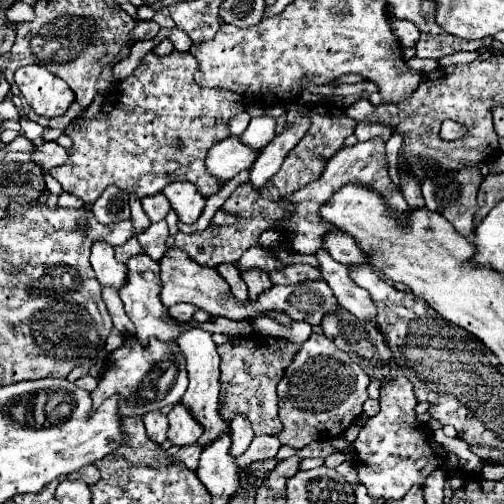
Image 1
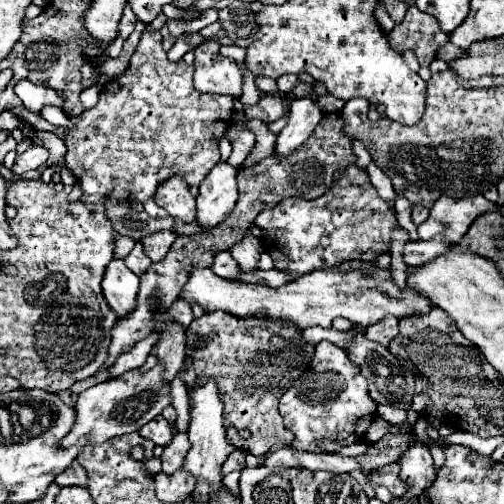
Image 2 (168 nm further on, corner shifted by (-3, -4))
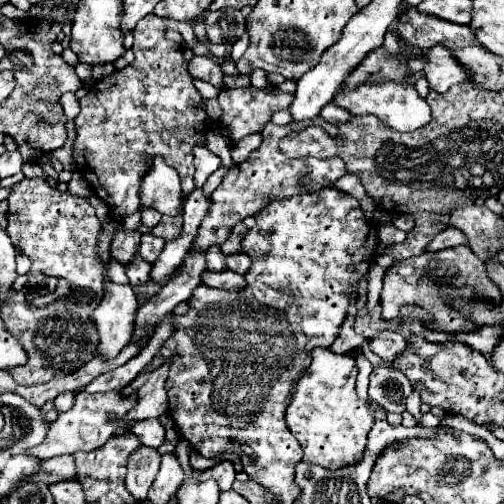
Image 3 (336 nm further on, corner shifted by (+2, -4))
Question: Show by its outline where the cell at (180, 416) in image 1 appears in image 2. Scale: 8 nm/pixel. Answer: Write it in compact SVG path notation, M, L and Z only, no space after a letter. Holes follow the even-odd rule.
M178 431L174 435L174 439L164 447L164 453L160 457L162 459L162 471L164 473L174 473L182 465L188 449L190 449L190 441L186 437L186 431L184 433Z

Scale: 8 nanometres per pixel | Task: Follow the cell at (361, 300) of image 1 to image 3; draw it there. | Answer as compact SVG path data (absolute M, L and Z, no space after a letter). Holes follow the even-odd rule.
M395 331L379 333L379 337L371 341L371 351L389 363L395 361L395 357L401 355L405 349L407 349L407 339Z

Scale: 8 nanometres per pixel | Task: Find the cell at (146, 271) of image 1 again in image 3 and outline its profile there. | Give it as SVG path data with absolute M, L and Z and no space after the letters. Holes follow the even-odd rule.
M161 365L161 369L153 373L141 373L121 391L121 397L129 397L131 393L137 393L137 405L121 421L143 421L143 419L159 417L167 411L167 393L163 387L167 373L169 373L169 365Z

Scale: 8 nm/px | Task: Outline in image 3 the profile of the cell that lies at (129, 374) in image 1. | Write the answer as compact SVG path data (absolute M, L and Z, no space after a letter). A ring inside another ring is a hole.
M81 391L75 399L75 405L65 411L59 413L59 417L49 425L47 429L47 437L41 445L27 449L29 455L39 457L41 461L57 457L57 455L65 455L65 453L77 453L77 451L93 451L99 449L107 443L107 439L113 435L113 431L117 427L131 427L133 423L125 423L125 421L117 421L117 417L125 417L125 413L133 407L133 397L121 397L117 391L109 391L109 393L95 393L89 395L87 391Z

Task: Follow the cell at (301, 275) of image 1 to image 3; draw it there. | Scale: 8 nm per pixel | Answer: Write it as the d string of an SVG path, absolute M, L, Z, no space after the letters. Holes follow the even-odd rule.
M205 271L201 275L201 283L207 285L207 287L215 287L215 289L227 289L227 291L241 291L245 287L245 277L235 273L235 271L219 271L219 273L213 273L213 271Z

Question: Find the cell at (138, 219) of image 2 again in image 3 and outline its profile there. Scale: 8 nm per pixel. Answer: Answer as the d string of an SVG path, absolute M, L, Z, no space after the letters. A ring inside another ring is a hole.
M123 227L117 231L111 245L111 253L121 265L129 265L135 259L135 245L139 245L139 237L141 235L137 231L127 231Z

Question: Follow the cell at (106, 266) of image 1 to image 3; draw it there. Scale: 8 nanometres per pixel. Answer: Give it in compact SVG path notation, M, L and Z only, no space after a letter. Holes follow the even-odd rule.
M105 283L105 287L105 297L95 309L93 319L99 333L97 355L101 355L103 359L113 359L131 339L139 305L131 285Z

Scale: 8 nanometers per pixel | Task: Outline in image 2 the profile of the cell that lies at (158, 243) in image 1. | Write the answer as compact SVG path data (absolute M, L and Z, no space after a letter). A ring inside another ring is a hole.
M158 231L158 233L152 233L148 237L142 239L142 245L144 245L144 253L154 261L162 261L170 249L170 245L174 243L176 239L176 233L174 231Z

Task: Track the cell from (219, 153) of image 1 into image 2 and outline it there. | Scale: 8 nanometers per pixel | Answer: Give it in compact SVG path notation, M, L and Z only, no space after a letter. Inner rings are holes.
M220 161L200 183L200 195L196 197L200 225L214 227L230 213L238 199L236 173L238 169L234 165Z

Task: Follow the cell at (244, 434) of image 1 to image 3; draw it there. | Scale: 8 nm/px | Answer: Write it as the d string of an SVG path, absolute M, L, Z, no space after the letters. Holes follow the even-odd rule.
M223 461L223 463L211 467L211 469L203 471L203 473L207 473L209 477L213 477L217 481L217 485L219 485L221 491L229 491L231 485L233 485L233 481L235 481L235 469L233 469L231 461Z

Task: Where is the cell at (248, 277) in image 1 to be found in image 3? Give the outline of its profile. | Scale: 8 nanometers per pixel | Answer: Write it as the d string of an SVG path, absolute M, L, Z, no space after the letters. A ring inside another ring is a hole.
M237 223L237 225L233 227L233 233L229 235L229 239L221 245L223 253L225 253L225 255L239 253L239 251L241 251L241 241L243 241L243 235L245 235L245 227L243 227L243 223ZM237 249L239 249L239 251L237 251Z

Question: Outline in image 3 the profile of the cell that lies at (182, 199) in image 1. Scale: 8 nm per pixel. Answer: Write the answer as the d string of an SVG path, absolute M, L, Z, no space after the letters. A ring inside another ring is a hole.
M153 157L147 163L149 169L139 185L141 207L153 207L163 215L177 215L181 211L181 181L177 171L161 157Z

